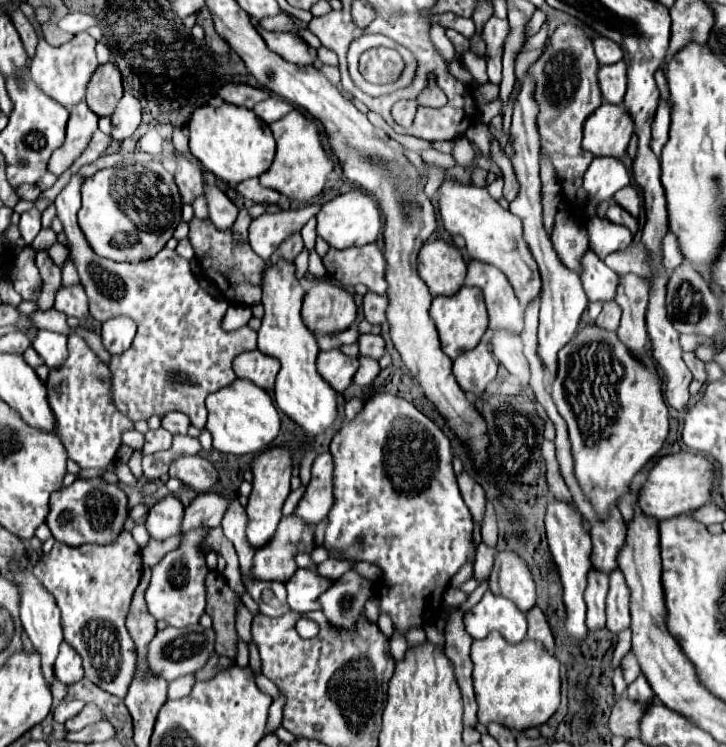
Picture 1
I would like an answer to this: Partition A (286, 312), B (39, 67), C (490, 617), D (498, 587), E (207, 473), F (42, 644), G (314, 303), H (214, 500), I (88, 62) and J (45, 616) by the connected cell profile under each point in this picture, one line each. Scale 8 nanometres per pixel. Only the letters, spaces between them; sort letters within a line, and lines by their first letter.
A
B I
C
D
E
F J
G
H

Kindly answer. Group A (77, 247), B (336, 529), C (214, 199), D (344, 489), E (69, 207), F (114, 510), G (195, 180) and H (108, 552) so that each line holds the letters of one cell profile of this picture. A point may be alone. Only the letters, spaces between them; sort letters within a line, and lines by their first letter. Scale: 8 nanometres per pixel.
A E
B D
C
F
G
H

